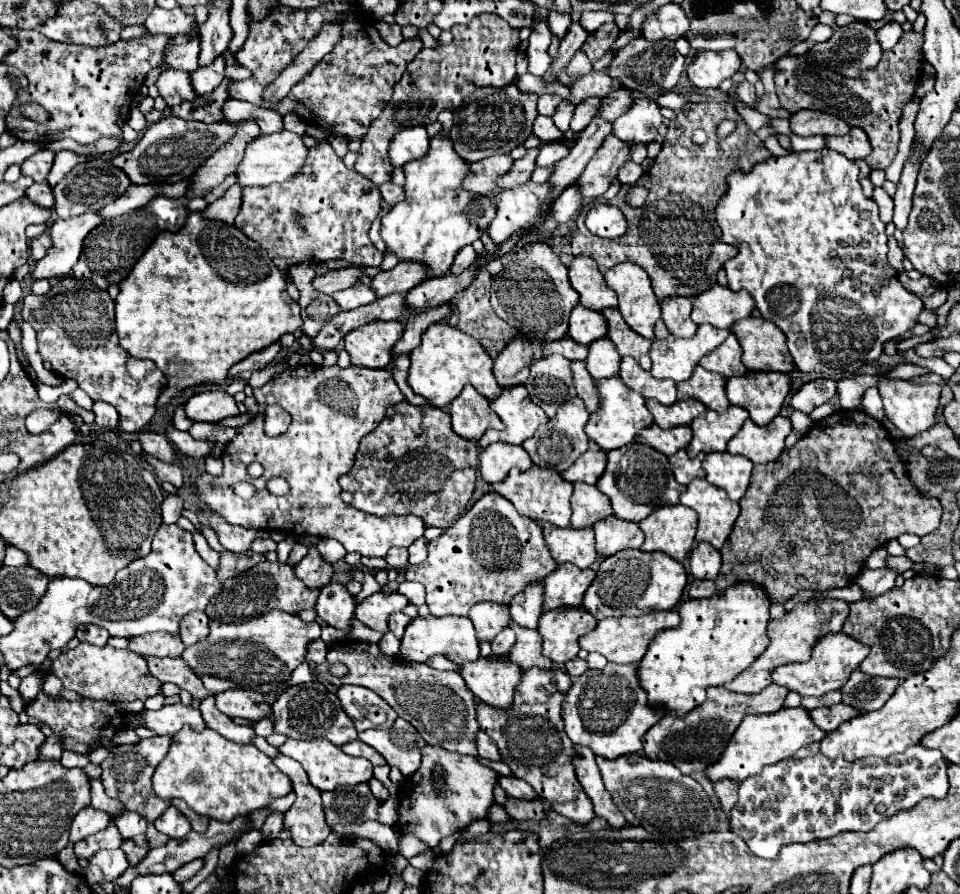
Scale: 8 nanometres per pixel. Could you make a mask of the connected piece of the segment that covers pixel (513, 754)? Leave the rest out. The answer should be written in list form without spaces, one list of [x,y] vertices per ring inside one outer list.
[[[531,667],[521,675],[513,707],[509,707],[509,711],[497,711],[497,707],[485,707],[485,703],[477,703],[477,721],[481,731],[485,731],[497,743],[501,761],[509,765],[511,777],[525,779],[543,799],[549,801],[553,811],[583,825],[589,823],[595,813],[591,799],[577,783],[577,775],[571,763],[575,753],[573,741],[563,731],[561,703],[569,687],[571,677],[565,675],[565,671],[545,671],[539,667]]]

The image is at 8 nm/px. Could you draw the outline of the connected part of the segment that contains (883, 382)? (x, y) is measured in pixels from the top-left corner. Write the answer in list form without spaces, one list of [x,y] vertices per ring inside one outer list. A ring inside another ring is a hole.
[[[881,377],[879,383],[877,383],[877,389],[879,389],[879,393],[881,393],[887,419],[891,419],[891,423],[905,435],[905,439],[911,439],[911,437],[927,431],[929,427],[933,427],[933,425],[937,423],[935,411],[937,411],[937,407],[939,407],[941,385],[931,385],[931,383],[915,385],[915,383],[901,381],[901,379]]]

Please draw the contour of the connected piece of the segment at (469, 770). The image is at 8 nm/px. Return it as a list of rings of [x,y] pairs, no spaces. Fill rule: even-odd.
[[[425,745],[423,761],[417,773],[409,777],[399,789],[399,821],[395,829],[401,835],[413,835],[429,847],[437,847],[439,841],[455,831],[467,827],[475,819],[487,819],[487,811],[493,805],[493,787],[497,783],[497,773],[469,755],[453,755],[443,747]],[[433,767],[443,767],[443,789],[435,789]]]

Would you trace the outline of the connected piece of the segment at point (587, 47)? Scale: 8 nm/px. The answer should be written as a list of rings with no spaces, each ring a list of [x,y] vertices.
[[[605,23],[605,25],[601,25],[595,33],[591,33],[591,35],[587,37],[587,41],[583,43],[581,49],[587,53],[587,57],[591,59],[591,63],[595,63],[597,59],[601,59],[601,57],[607,53],[609,45],[611,45],[617,37],[619,37],[617,25],[615,25],[615,23]]]

